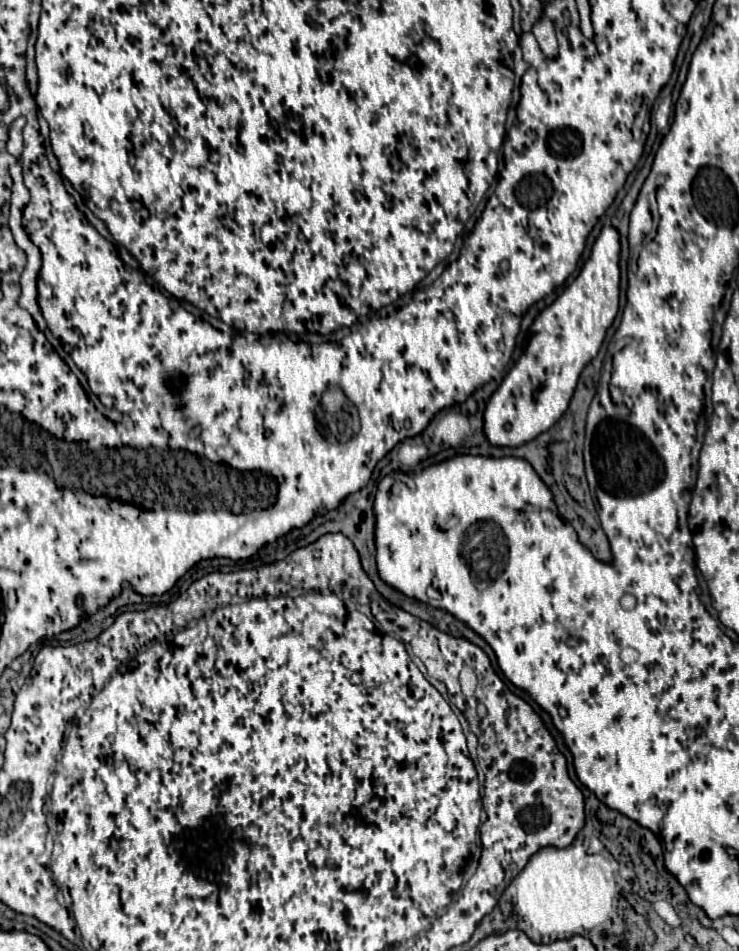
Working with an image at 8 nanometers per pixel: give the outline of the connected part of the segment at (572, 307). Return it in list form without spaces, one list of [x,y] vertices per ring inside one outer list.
[[[612,224],[604,226],[596,242],[592,244],[590,258],[584,262],[578,278],[570,286],[566,286],[564,292],[536,316],[536,322],[532,322],[530,340],[524,354],[518,358],[514,368],[508,372],[508,376],[490,396],[484,410],[484,432],[494,446],[520,446],[536,438],[544,430],[552,428],[560,420],[560,414],[564,414],[564,410],[568,408],[568,402],[574,394],[582,368],[596,358],[604,334],[614,322],[614,316],[618,312],[618,288],[620,288],[620,266],[618,266],[620,240],[618,238],[620,234]]]

